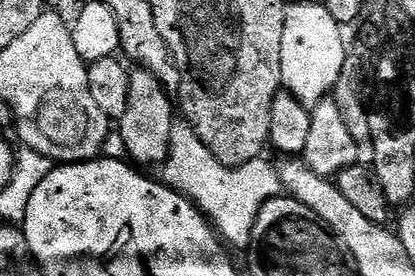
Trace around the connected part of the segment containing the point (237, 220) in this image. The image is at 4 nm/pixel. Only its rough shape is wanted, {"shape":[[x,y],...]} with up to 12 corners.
{"shape":[[194,127],[171,134],[161,179],[247,249],[281,191],[275,163],[227,167]]}

